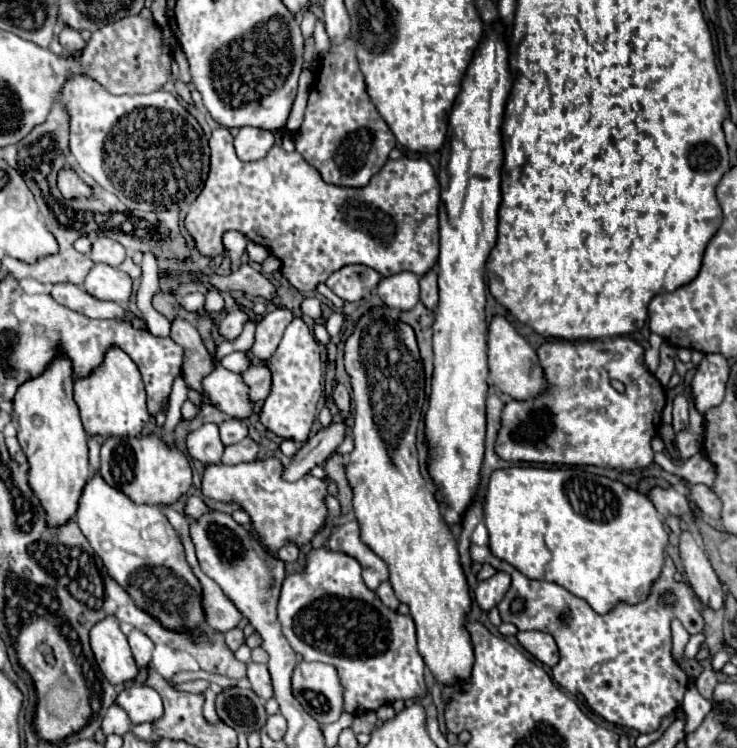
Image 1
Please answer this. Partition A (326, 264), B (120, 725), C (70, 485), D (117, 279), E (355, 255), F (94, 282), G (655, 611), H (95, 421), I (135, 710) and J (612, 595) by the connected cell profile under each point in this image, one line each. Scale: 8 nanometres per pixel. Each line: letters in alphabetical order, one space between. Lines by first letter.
A E
B
C
D F
G
H
I
J

